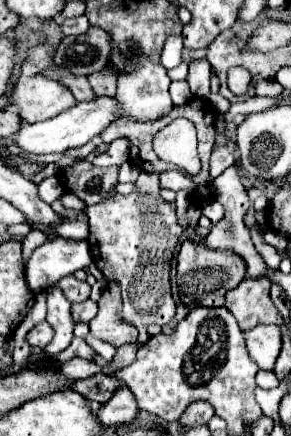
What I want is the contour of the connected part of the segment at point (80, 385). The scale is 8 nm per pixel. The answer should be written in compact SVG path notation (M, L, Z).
M95 374L91 378L77 380L73 384L73 390L79 392L79 394L83 394L89 400L97 400L97 402L105 404L113 396L113 392L117 390L117 386L119 386L119 380L115 380L115 376Z

